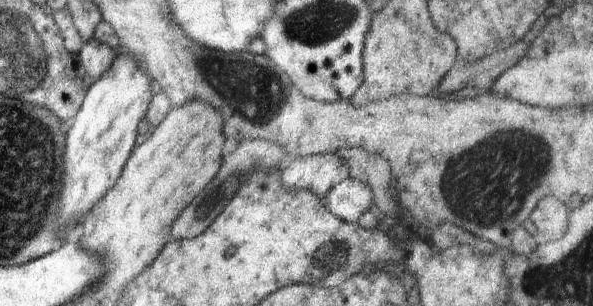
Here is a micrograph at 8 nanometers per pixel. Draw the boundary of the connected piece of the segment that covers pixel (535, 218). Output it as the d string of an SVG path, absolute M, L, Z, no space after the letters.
M546 196L537 202L536 208L530 214L532 224L546 239L562 238L568 230L568 214L570 208L556 196Z

